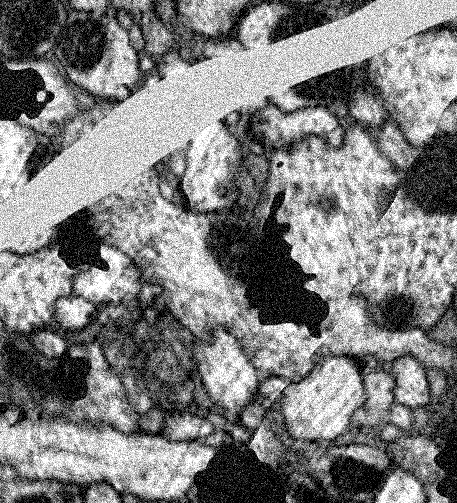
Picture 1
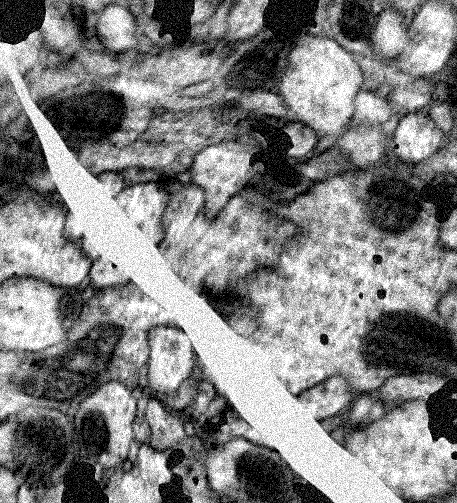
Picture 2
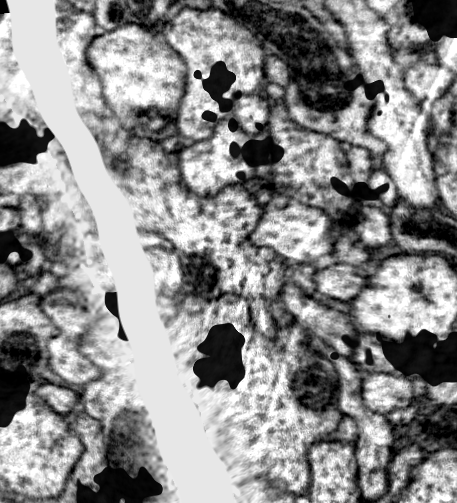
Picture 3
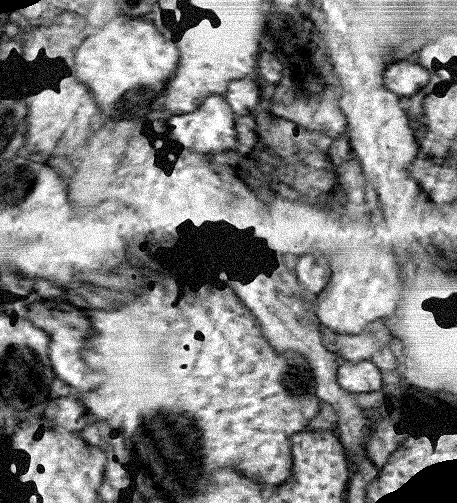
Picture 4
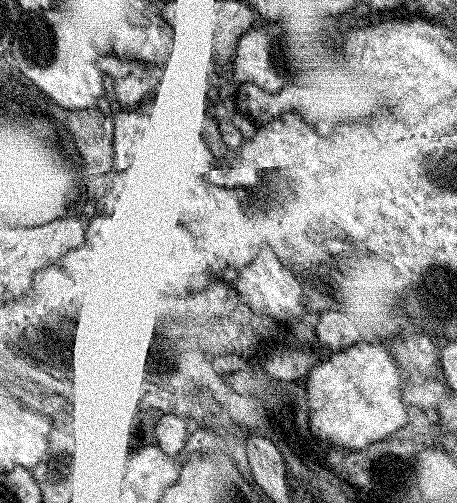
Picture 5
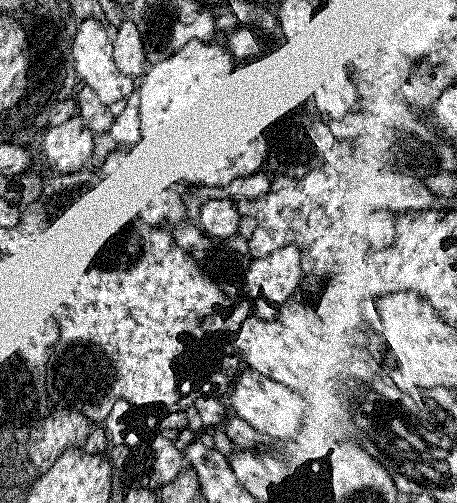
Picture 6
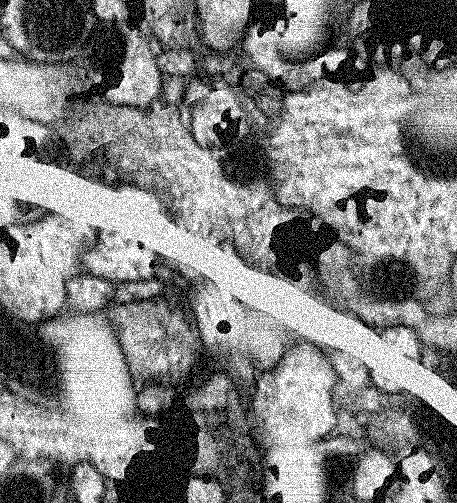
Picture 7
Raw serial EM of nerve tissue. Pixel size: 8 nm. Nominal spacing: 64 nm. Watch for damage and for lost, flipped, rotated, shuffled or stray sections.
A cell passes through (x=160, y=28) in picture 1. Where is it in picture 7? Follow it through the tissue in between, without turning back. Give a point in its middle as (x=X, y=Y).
(x=172, y=62)

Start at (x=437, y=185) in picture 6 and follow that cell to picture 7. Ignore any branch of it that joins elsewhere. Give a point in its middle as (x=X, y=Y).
(x=54, y=332)

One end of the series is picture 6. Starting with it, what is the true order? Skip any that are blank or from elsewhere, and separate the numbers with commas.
6, 2, 5, 3, 7, 4, 1

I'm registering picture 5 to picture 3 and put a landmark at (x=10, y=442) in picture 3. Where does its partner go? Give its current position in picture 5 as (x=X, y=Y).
(x=408, y=48)

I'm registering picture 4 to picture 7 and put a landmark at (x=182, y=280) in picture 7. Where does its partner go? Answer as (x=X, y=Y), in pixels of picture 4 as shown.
(x=245, y=179)

